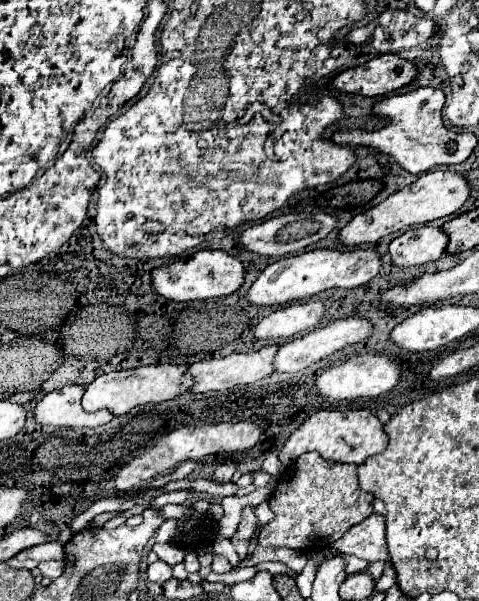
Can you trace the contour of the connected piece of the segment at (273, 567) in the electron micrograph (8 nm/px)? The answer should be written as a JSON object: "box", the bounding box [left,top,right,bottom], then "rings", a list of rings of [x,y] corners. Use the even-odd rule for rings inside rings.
{"box":[258,562,298,578],"rings":[[[262,562],[262,564],[258,564],[258,570],[268,570],[270,574],[288,574],[288,576],[292,576],[292,578],[296,578],[298,574],[292,570],[292,568],[288,568],[286,564],[282,564],[282,562]]]}

